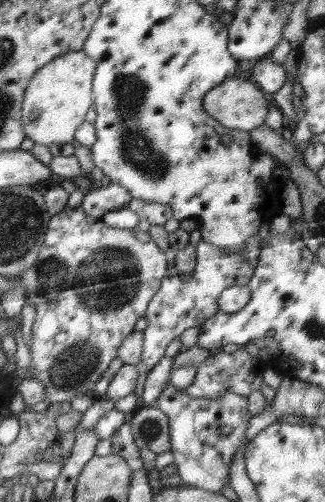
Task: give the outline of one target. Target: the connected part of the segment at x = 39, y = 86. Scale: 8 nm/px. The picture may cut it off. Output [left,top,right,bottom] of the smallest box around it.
[22,49,98,146]

